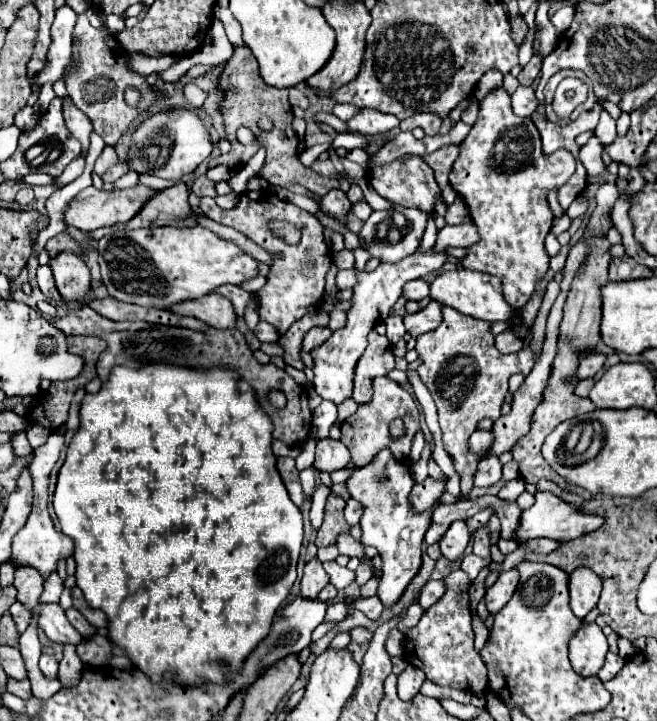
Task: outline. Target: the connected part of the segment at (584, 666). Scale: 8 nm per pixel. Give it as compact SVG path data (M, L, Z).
M582 621L582 627L570 639L570 661L576 673L590 677L600 671L608 653L608 641L596 623Z

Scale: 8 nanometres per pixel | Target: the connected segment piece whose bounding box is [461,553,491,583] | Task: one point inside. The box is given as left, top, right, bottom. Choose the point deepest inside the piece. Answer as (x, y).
(471, 564)

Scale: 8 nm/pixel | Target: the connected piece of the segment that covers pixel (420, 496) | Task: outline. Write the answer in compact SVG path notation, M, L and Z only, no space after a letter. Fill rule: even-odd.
M426 477L422 483L416 483L416 485L412 487L412 493L410 493L410 503L412 503L412 507L414 507L416 511L430 509L434 503L438 503L438 497L444 493L446 483L448 483L448 477L444 477L444 479Z

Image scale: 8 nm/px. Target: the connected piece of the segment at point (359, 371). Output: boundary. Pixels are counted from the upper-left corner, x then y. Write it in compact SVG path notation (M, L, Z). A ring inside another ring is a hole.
M372 331L372 335L368 337L368 347L354 369L352 397L356 399L356 403L368 403L368 399L372 397L372 379L386 375L386 371L390 369L394 369L392 345L388 343L386 335Z

